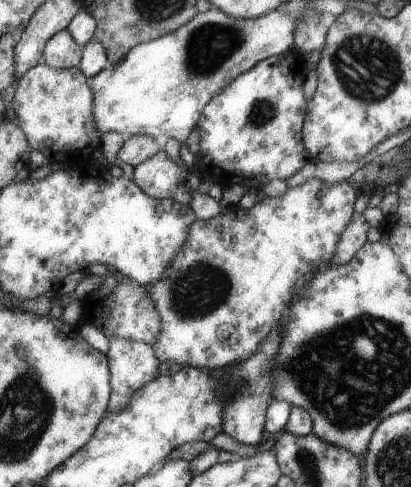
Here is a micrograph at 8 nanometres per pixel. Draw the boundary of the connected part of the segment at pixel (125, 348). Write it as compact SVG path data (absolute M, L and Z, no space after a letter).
M118 337L109 338L109 349L106 353L109 357L111 370L111 384L113 392L109 400L108 412L116 413L124 407L128 407L133 397L148 383L152 383L160 374L160 364L158 356L155 354L153 345L138 341L127 341Z

